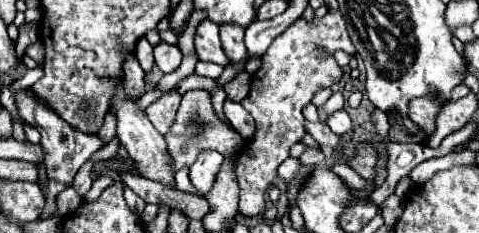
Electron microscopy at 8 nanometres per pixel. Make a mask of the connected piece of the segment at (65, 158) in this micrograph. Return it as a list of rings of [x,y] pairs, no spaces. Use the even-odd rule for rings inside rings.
[[[24,89],[16,93],[16,105],[18,105],[20,115],[42,133],[42,143],[40,145],[42,145],[42,151],[44,151],[44,165],[46,165],[48,177],[52,181],[58,181],[58,183],[64,183],[64,185],[72,183],[78,169],[102,147],[100,137],[98,135],[88,135],[88,133],[82,133],[82,131],[70,127],[68,123],[64,123],[62,117],[58,117],[56,113],[38,105],[32,97],[28,97]]]

